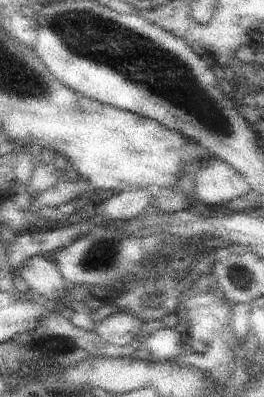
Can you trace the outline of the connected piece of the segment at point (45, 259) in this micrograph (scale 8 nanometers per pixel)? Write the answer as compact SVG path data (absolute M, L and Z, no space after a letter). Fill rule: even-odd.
M51 255L29 258L19 270L19 275L30 289L46 298L60 300L68 292L69 284Z

